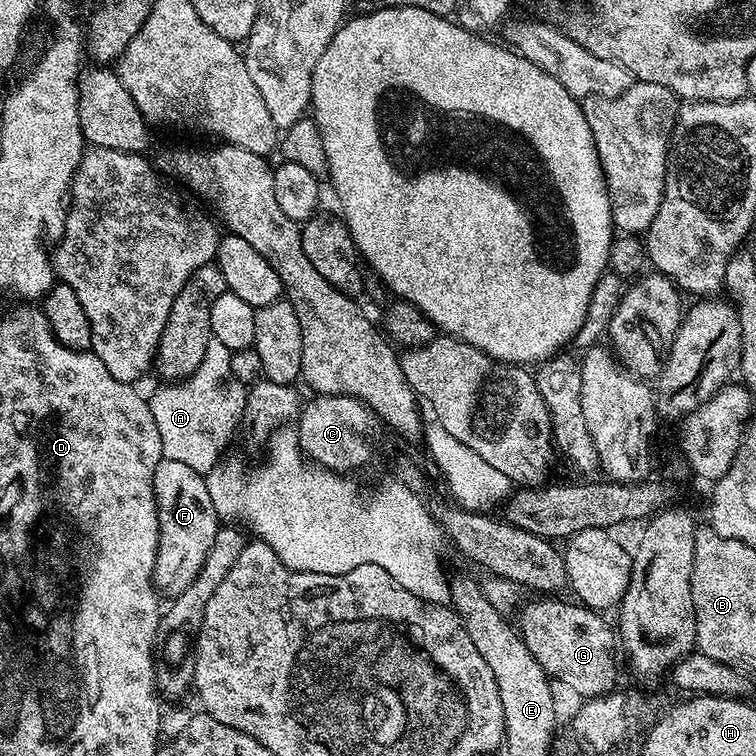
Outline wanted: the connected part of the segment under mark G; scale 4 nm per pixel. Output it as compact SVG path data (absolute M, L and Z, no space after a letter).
M532 598L528 605L520 612L518 631L526 644L526 650L538 658L538 666L546 670L553 681L565 684L572 692L577 692L580 698L592 700L595 696L606 696L617 687L616 684L616 656L612 651L617 651L618 636L603 620L605 618L599 611L583 606L579 602L563 604L560 598Z

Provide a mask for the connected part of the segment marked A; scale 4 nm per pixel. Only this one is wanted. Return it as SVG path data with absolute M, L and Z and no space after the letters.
M212 338L194 374L184 380L161 385L162 388L148 398L162 441L164 459L185 463L203 476L220 462L222 452L243 423L248 388L230 376L231 356L228 347Z

